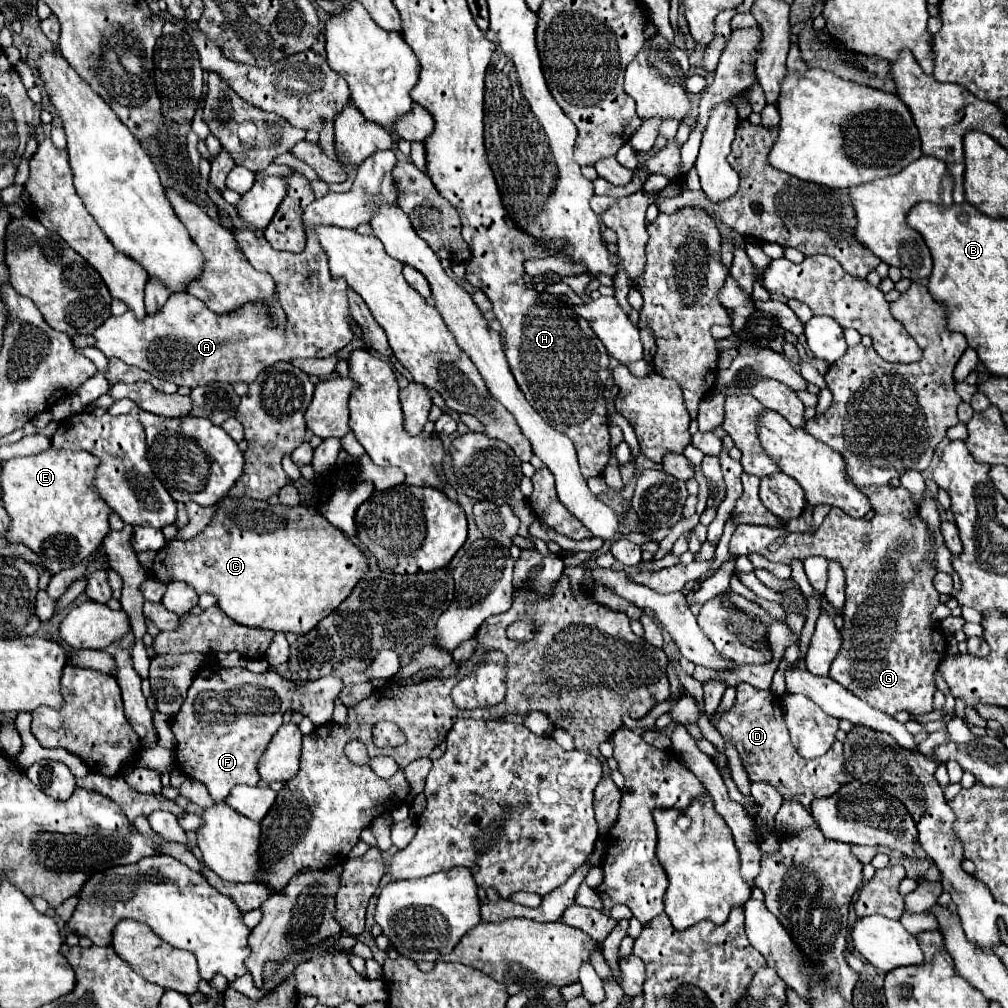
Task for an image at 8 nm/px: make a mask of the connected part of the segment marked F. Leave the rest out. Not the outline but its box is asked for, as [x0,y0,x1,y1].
[172,663,342,803]

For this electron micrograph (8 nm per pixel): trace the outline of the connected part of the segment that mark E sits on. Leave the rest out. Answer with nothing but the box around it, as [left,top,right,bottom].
[2,447,112,573]

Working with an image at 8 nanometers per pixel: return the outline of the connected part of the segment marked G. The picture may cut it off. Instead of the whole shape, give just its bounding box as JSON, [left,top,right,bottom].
[730,485,946,713]

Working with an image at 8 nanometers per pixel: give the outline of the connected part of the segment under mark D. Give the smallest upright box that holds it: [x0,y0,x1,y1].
[710,683,852,809]

